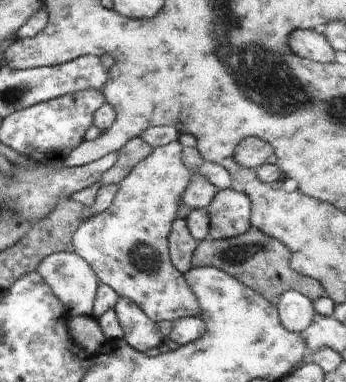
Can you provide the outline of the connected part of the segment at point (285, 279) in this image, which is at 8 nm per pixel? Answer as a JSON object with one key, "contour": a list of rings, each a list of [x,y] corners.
{"contour":[[[253,229],[244,233],[243,236],[224,240],[213,240],[210,236],[200,241],[195,249],[195,255],[192,257],[192,267],[216,267],[243,282],[275,305],[277,305],[280,295],[289,290],[302,293],[312,302],[327,296],[326,289],[319,281],[291,269],[289,258],[289,250],[279,240]]]}

